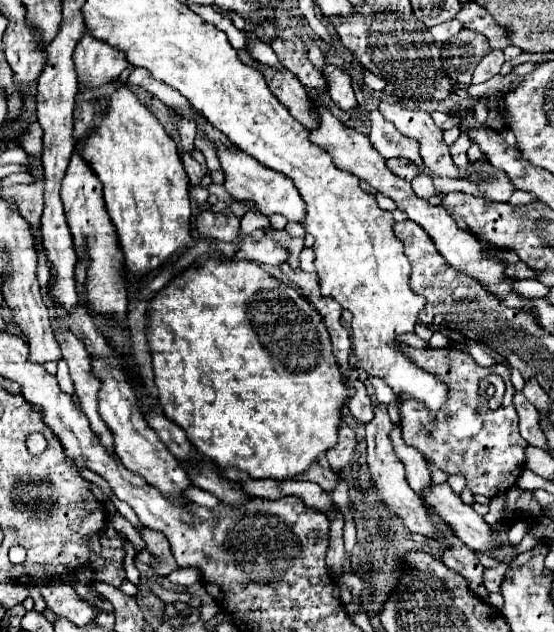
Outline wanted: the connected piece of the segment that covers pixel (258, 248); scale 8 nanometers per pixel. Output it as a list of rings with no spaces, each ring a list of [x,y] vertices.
[[[266,235],[264,238],[259,241],[254,241],[251,236],[246,237],[242,244],[243,247],[238,250],[234,259],[249,259],[269,265],[281,265],[283,261],[287,261],[285,247],[273,243]]]

